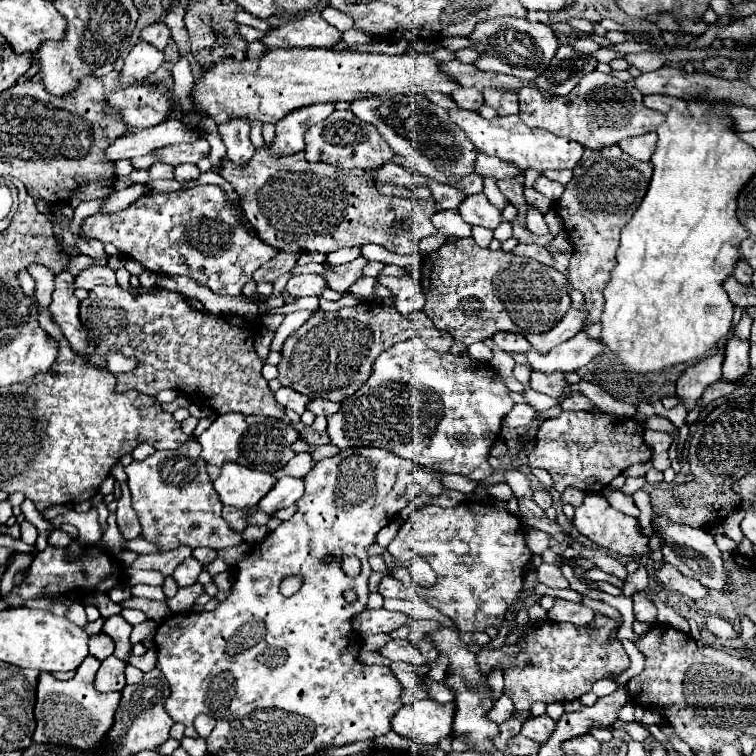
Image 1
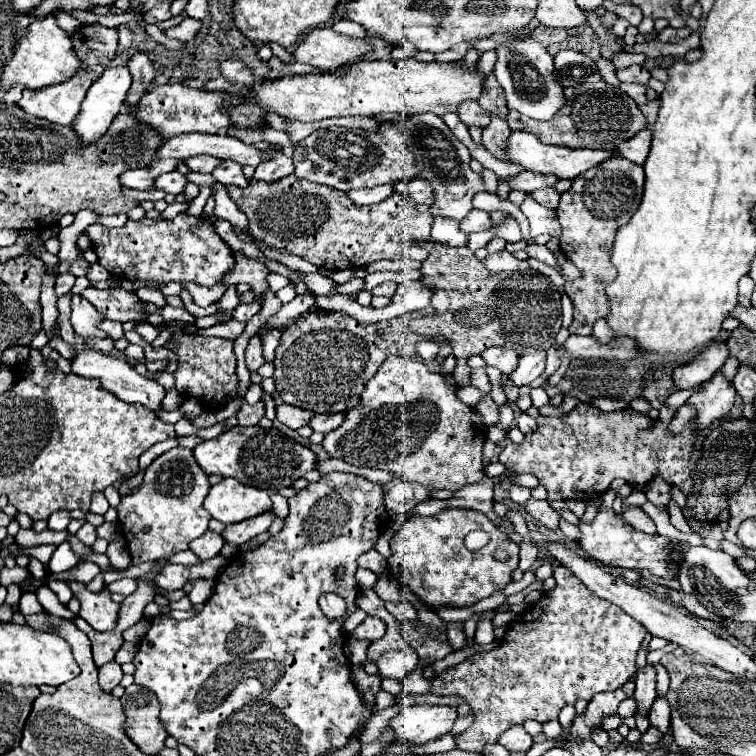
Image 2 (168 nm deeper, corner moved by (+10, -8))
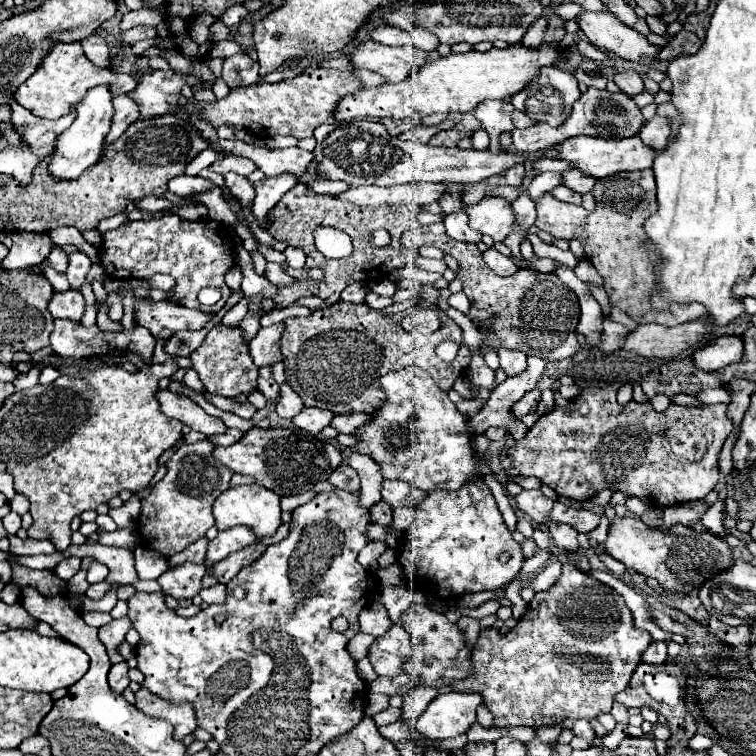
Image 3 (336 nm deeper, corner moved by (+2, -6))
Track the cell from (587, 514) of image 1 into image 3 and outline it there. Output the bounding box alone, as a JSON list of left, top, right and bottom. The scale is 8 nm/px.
[604,515,732,593]

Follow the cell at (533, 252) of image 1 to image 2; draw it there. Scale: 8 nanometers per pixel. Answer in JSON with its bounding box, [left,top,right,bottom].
[482,251,530,273]

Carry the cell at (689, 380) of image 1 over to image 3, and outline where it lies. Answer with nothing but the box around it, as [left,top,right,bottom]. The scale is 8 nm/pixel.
[692,335,744,371]

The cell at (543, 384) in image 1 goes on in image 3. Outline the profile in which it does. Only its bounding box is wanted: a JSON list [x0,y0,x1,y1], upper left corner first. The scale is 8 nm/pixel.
[512,389,540,419]

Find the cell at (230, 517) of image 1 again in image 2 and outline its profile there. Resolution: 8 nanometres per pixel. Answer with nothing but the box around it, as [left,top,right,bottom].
[190,531,222,561]

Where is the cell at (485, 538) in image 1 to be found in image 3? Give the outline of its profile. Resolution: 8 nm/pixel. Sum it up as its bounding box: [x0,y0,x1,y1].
[400,479,524,599]

